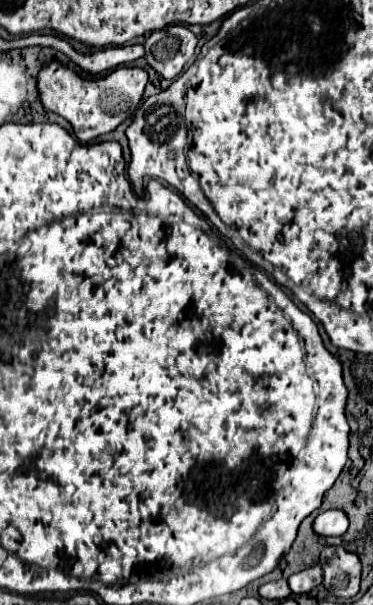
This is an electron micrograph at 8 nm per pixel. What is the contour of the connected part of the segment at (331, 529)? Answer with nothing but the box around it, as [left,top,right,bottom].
[312,510,348,536]

